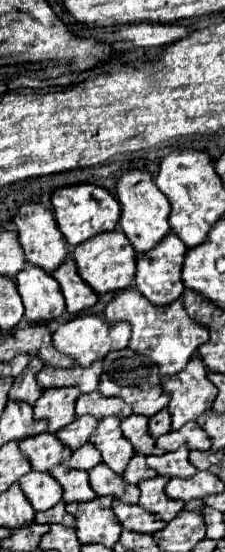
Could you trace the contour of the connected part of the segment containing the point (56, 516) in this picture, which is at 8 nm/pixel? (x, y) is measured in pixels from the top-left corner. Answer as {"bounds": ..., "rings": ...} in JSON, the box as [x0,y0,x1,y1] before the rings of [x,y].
{"bounds":[34,500,74,526],"rings":[[[60,500],[54,508],[50,508],[46,512],[36,512],[36,518],[34,520],[38,524],[64,524],[64,526],[74,526],[74,516],[68,514],[64,510],[64,506],[66,506],[66,502]]]}

